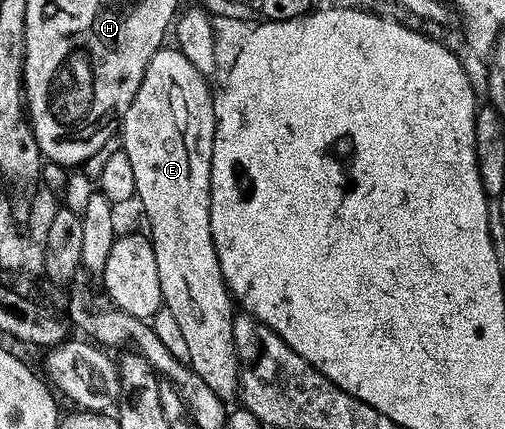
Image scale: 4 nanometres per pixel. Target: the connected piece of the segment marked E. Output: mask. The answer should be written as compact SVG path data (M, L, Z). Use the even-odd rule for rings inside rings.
M164 45L160 47L157 53L153 53L153 57L149 61L149 65L145 69L145 77L141 77L141 85L137 89L137 97L133 97L133 105L129 105L129 109L125 114L123 114L121 120L121 136L123 135L123 143L121 143L121 149L129 157L129 162L131 168L133 169L133 185L135 186L135 199L137 203L143 206L143 211L147 214L147 223L151 226L151 231L149 230L149 238L151 244L153 245L153 257L157 257L157 274L161 277L161 297L163 298L163 305L169 309L169 313L173 313L174 319L177 320L181 333L185 337L185 342L189 349L189 357L186 362L191 368L197 373L197 377L202 377L205 381L205 385L209 385L209 389L213 389L213 393L217 393L217 397L224 401L234 400L239 393L239 352L235 349L235 338L233 337L233 325L235 324L236 312L231 311L233 308L233 300L230 291L227 290L227 283L223 279L223 274L221 273L221 265L217 261L217 249L213 245L213 237L211 236L211 230L209 229L209 205L211 204L211 158L213 157L213 141L215 140L215 105L216 100L213 98L213 91L211 95L211 87L207 84L208 80L204 75L198 71L193 65L193 61L189 61L189 57L185 57L175 45Z

